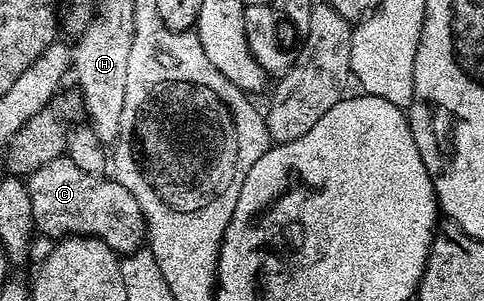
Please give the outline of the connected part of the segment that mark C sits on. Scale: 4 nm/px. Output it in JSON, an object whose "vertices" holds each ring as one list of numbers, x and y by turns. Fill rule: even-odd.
{"vertices":[[68,155,55,158,47,162,47,166,39,166,27,178,29,185,29,197,31,198,31,214,36,231,52,238,64,238,66,236,94,236,97,240,107,242,111,250,118,254,126,254,136,251,146,243,145,211,135,202,135,194,127,190,115,178,108,178,101,174,84,172,75,166,75,162,69,160]]}

